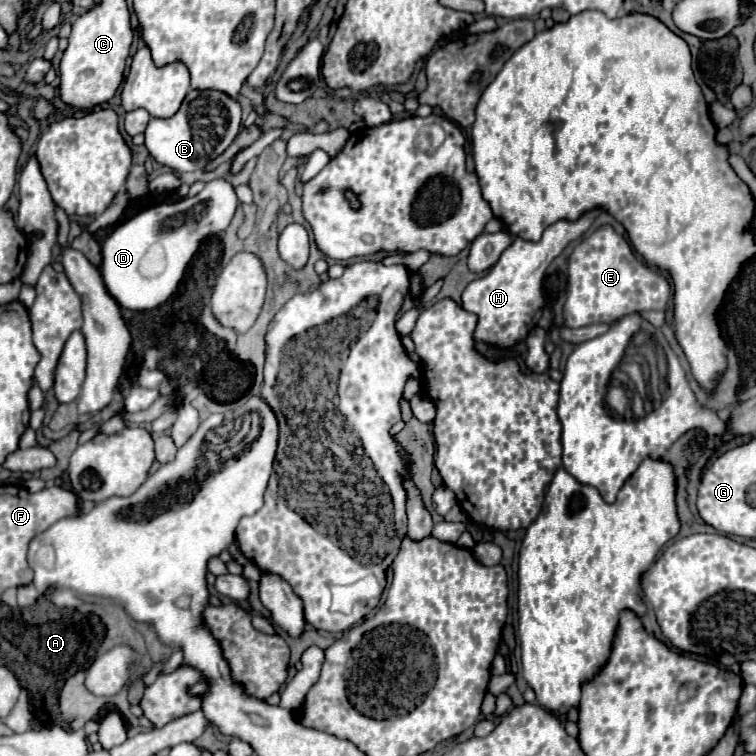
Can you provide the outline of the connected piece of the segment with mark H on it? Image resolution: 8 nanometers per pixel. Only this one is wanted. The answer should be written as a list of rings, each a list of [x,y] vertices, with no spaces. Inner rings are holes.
[[[599,210],[581,216],[577,222],[555,222],[545,230],[539,242],[513,238],[511,246],[493,264],[493,270],[485,272],[481,278],[467,284],[467,288],[461,294],[461,306],[463,310],[477,316],[477,328],[473,332],[475,342],[487,342],[495,348],[513,348],[515,344],[527,338],[527,334],[535,328],[543,314],[545,300],[541,284],[547,266],[555,256],[559,256],[565,250],[569,242],[577,240],[591,226],[597,214]]]

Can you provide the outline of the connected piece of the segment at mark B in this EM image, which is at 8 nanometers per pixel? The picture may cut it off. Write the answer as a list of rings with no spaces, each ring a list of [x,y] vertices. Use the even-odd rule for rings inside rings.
[[[189,90],[179,112],[167,120],[151,118],[145,130],[145,146],[149,154],[175,172],[191,172],[209,166],[235,140],[241,126],[241,108],[237,100],[217,90]]]

